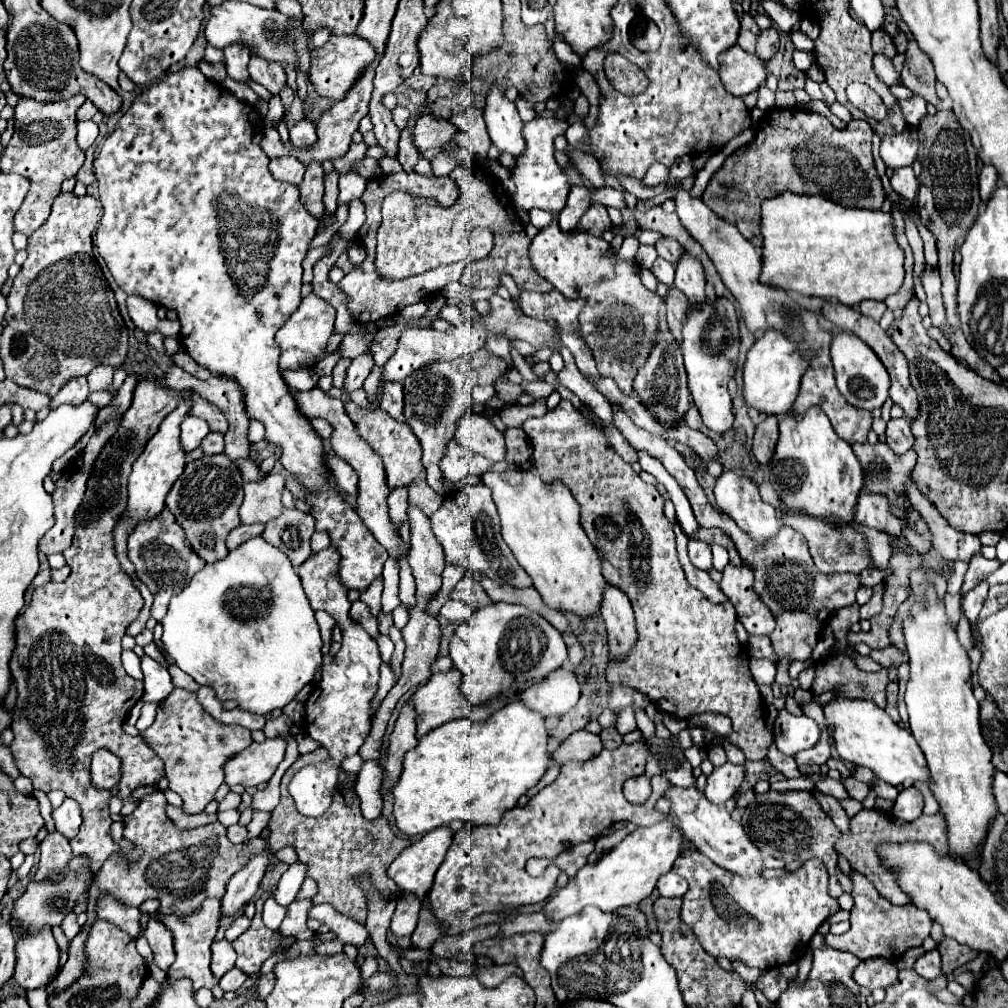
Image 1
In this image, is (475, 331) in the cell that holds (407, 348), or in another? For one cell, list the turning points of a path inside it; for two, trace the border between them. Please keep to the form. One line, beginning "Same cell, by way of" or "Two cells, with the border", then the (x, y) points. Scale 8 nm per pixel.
Same cell, by way of (407, 347), (451, 353), (470, 338)

